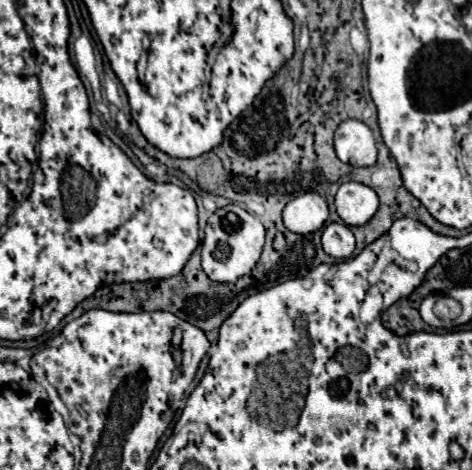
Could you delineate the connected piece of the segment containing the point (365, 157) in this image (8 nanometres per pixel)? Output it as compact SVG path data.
M348 119L336 129L334 149L340 161L352 167L368 167L376 163L376 145L372 131L358 119Z

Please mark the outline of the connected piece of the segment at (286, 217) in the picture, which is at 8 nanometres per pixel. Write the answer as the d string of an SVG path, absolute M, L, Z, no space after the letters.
M304 193L294 197L282 211L284 225L294 231L308 235L318 231L328 219L328 203L318 193Z

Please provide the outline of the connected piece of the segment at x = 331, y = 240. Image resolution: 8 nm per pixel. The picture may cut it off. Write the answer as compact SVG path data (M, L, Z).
M330 223L322 231L322 247L328 255L336 259L346 259L354 253L356 247L354 233L344 223Z

